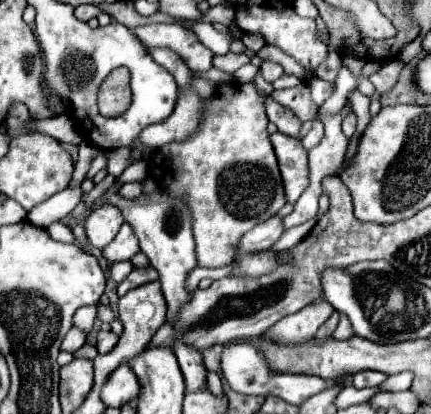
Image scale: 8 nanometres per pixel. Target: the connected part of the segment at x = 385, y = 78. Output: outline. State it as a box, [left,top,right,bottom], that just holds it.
[370,60,403,95]

